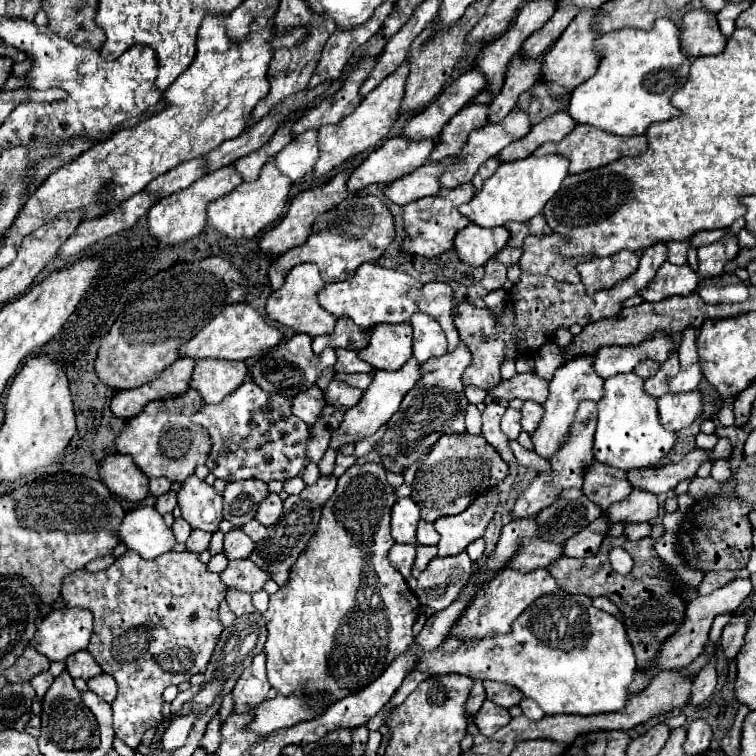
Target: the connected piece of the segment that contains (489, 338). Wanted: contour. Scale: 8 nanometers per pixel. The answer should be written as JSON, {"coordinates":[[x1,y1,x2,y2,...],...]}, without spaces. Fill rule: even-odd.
{"coordinates":[[664,241,648,247,642,253,640,265,632,275,628,275,626,279,616,283,612,289,598,291,594,295,586,295,582,283,578,283,578,285,560,283,560,281,556,283,556,281,552,281,552,277,522,273,522,279,508,293,506,309,504,309,502,317,498,317,498,319,494,319,488,309,478,309,472,303,456,305,452,309,454,325,460,333,460,341,466,343,466,347,472,353,472,363,466,367,466,371,462,375,462,383,474,385,480,389,490,389,492,385,496,385,500,381,500,365,502,365,504,357,516,359,524,353,538,351,546,341,552,339,552,335,558,327,566,327,566,329,570,325,584,327,588,323,596,323,598,319,614,317,622,309,620,303,624,299,636,295,636,291,640,291,644,285,648,285,654,279,658,267,666,261,666,257,668,257,668,247]]}

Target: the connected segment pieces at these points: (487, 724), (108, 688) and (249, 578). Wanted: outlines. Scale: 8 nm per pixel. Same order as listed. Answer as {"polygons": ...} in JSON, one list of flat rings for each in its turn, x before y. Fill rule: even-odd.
{"polygons":[[[484,701,482,707,480,707,480,711,474,715,476,727,478,727,480,733,486,735,486,737,494,735,500,727,508,725,510,719,512,719,512,717,508,715,508,709,500,707,500,705,494,705,492,701]],[[100,673,100,675,92,677,92,679,88,679,88,689,94,691,106,703,112,703,116,699,116,693,118,693,118,687,116,687,114,679,108,677,106,673]],[[250,559,230,561,228,567,220,573,222,583,228,589,240,589,244,593,254,593,264,587,264,573]]]}

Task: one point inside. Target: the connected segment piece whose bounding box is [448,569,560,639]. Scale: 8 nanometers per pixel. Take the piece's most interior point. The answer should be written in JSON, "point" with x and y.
{"point":[492,611]}

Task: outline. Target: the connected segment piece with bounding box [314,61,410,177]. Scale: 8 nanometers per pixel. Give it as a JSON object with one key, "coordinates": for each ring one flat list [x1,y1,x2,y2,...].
{"coordinates":[[404,61,374,91,370,91,362,99,362,103,356,107,356,111,350,113,348,117,344,117,344,121,338,121,336,125,320,127,320,159,314,165,316,177,326,175,328,171,332,171,340,163,344,163,348,157,354,157,354,155,358,155,358,153,362,153,370,147,376,147,388,135,390,127,394,125,394,121,400,115,400,103,402,103,402,97,404,97,404,85,406,85,408,71,410,71,408,61]]}

